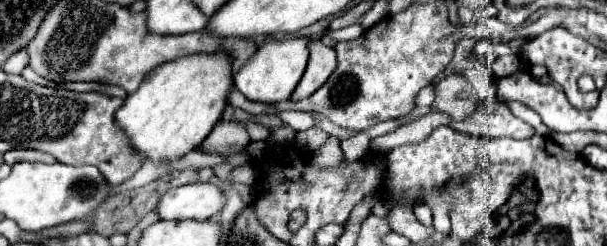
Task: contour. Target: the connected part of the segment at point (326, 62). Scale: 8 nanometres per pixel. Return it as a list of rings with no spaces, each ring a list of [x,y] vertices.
[[[312,41],[308,67],[290,99],[300,101],[304,97],[310,97],[310,93],[314,93],[314,89],[320,89],[326,83],[326,77],[330,77],[330,73],[334,71],[334,65],[338,65],[334,49],[326,47],[322,41]]]

